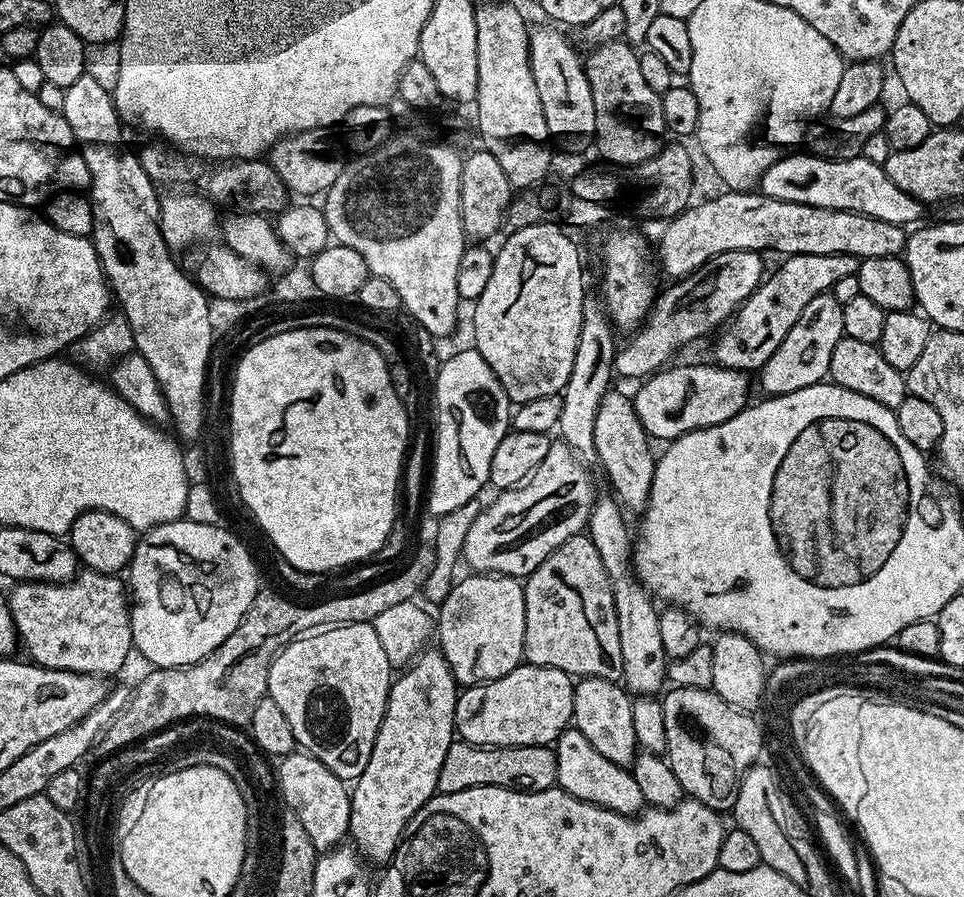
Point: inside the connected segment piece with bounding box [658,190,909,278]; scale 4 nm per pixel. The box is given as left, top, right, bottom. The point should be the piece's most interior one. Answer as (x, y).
(733, 221)

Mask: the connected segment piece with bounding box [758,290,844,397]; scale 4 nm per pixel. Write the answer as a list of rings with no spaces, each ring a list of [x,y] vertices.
[[[832,291],[818,294],[818,298],[814,298],[803,308],[802,314],[798,314],[798,322],[794,322],[794,326],[790,326],[790,334],[786,334],[786,338],[782,338],[782,346],[778,346],[778,350],[774,350],[774,354],[770,354],[770,358],[759,369],[760,384],[758,380],[758,388],[760,388],[765,397],[781,396],[782,394],[790,394],[794,390],[802,390],[811,384],[819,384],[828,376],[830,370],[830,358],[834,355],[834,346],[838,346],[838,342],[844,337],[844,327],[842,326],[842,310],[844,306],[838,302],[838,298],[834,298]]]

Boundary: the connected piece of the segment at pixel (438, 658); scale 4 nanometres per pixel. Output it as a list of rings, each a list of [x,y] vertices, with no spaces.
[[[424,650],[400,673],[392,681],[386,714],[382,718],[378,738],[374,738],[374,750],[370,750],[370,762],[366,762],[366,770],[362,770],[362,774],[350,788],[350,840],[369,865],[387,865],[396,853],[396,847],[400,845],[400,838],[404,835],[404,828],[410,818],[418,814],[427,800],[437,795],[442,761],[446,758],[446,750],[450,750],[454,742],[458,685],[443,652]]]

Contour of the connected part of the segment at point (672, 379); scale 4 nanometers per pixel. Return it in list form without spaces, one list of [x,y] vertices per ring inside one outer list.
[[[680,364],[677,368],[665,366],[659,372],[652,373],[639,385],[632,396],[632,405],[653,441],[671,442],[679,436],[690,434],[710,426],[718,426],[734,414],[748,407],[754,384],[749,373],[733,368],[724,368],[721,364]]]

